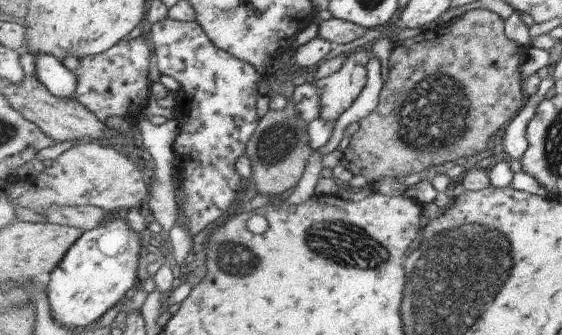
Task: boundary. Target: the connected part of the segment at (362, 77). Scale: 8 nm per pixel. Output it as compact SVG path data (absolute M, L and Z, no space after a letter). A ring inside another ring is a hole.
M368 46L349 54L345 65L327 79L314 79L321 96L320 117L325 121L337 121L353 103L368 81L367 65L374 57Z

